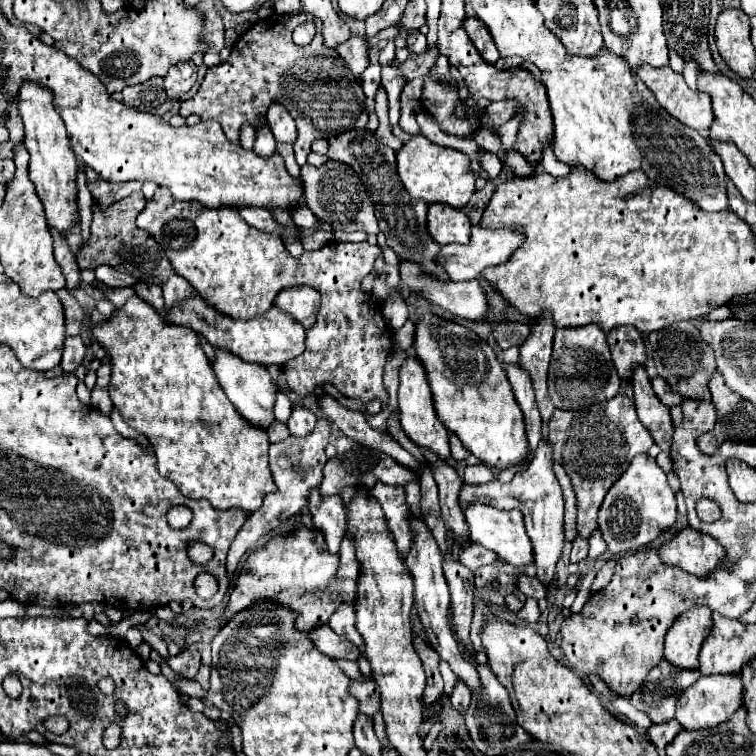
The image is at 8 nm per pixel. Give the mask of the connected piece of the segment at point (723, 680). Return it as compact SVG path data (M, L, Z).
M742 673L710 675L710 677L702 675L694 685L690 685L682 693L678 701L678 709L676 709L676 721L684 729L708 729L730 719L730 715L738 711L740 707L742 707Z

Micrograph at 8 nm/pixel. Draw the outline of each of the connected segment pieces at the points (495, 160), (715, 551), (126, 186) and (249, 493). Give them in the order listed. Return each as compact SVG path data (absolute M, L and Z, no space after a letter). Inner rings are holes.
M483 151L480 154L481 168L488 173L488 180L496 179L503 170L503 165L497 155Z
M684 527L670 541L664 541L658 553L664 563L678 565L696 577L706 577L720 567L726 557L724 547L720 547L716 539L692 527Z
M86 167L86 175L88 175L88 189L90 189L94 201L98 201L100 207L108 207L114 201L124 199L132 191L140 189L140 183L120 183L120 185L114 185L110 181L104 181L98 175L94 175L94 171L90 171L90 167Z
M130 297L126 301L126 305L122 309L116 309L114 315L106 321L106 323L100 323L96 329L94 329L94 337L100 341L100 345L110 353L112 357L112 379L110 379L110 399L114 403L114 407L122 413L124 421L134 427L140 435L148 437L148 441L152 443L154 447L154 455L158 459L158 473L166 479L170 479L172 483L176 483L176 487L182 491L182 495L190 497L190 499L208 499L212 503L214 509L220 509L220 511L226 511L226 509L242 509L246 513L252 513L254 509L258 509L262 505L262 499L264 495L272 493L276 483L272 479L272 473L270 473L270 467L268 467L268 447L270 447L270 441L268 441L268 433L266 431L258 431L258 427L250 427L250 423L246 423L246 419L242 419L242 415L238 415L238 411L234 409L234 405L226 399L224 391L220 389L216 377L214 377L214 371L212 371L212 365L210 361L206 359L202 347L200 347L200 341L198 341L198 335L190 329L190 327L174 327L174 325L168 325L164 321L164 317L152 307L148 305L146 301L142 301L140 297Z

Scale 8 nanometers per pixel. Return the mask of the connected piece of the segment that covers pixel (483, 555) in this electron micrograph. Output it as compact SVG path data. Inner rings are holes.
M468 543L464 549L460 549L460 561L470 569L476 571L482 565L488 565L496 559L496 555L486 549L486 547L478 547L476 543Z

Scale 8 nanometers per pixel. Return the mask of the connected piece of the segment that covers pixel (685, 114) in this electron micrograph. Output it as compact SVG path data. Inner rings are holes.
M638 67L638 77L646 83L650 91L654 91L658 103L670 111L672 117L682 121L684 125L706 131L714 119L710 107L710 95L702 91L692 91L684 77L666 67Z

